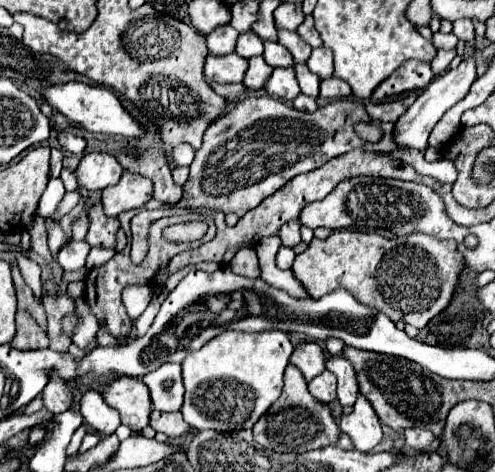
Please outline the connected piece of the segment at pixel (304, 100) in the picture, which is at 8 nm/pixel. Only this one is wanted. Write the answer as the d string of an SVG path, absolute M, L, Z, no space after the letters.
M298 95L298 97L293 100L293 107L295 109L300 109L300 111L306 111L306 113L314 113L314 111L318 109L316 99L306 97L306 95Z

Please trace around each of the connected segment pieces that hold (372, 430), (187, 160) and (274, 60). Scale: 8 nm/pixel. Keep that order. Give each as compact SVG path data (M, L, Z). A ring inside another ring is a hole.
M358 395L354 411L342 417L340 429L352 439L354 449L360 453L370 453L382 441L378 415L374 413L370 401L366 401L362 395Z
M188 143L172 147L172 167L190 167L194 161L194 149Z
M264 41L264 55L268 65L272 67L294 67L292 55L288 53L288 49L280 43L272 43L272 41Z

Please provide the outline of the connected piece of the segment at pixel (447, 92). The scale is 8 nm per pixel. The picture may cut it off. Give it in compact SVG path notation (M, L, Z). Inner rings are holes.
M464 59L456 69L446 71L444 75L434 77L432 83L428 85L428 89L426 89L426 91L408 107L408 111L396 121L392 139L394 139L400 147L414 147L414 149L424 151L424 149L428 147L430 129L434 129L434 125L442 119L442 115L444 115L452 105L456 105L458 101L462 101L462 97L466 97L470 85L474 83L474 77L476 77L474 59Z

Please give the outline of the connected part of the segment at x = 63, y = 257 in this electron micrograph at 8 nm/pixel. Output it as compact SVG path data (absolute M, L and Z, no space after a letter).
M70 241L66 247L58 253L58 263L64 271L80 271L86 263L86 255L90 251L90 245L86 241Z

